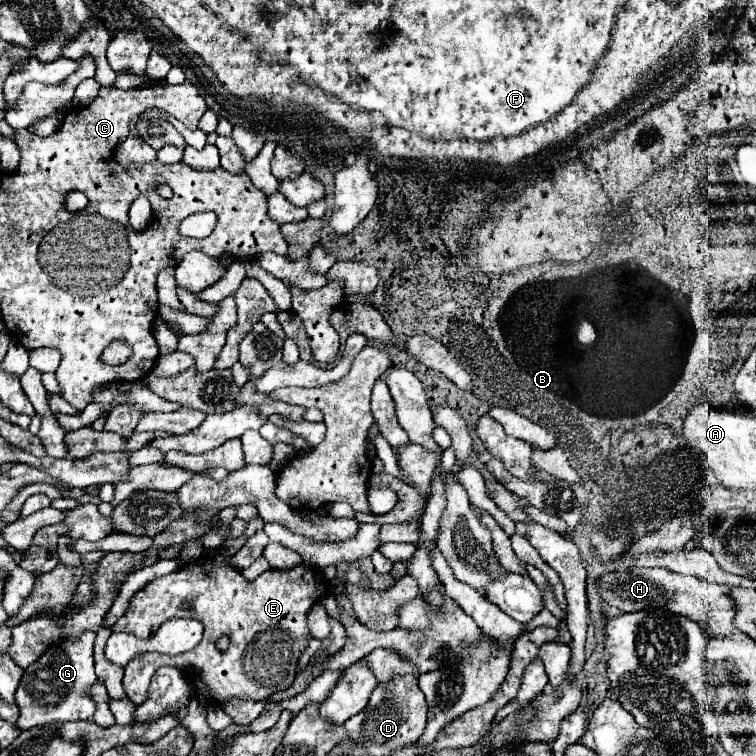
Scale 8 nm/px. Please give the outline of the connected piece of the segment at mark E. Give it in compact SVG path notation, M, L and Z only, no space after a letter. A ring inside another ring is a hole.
M205 556L185 564L173 574L151 580L133 594L129 608L115 622L113 632L127 632L147 640L155 636L165 620L195 618L205 628L203 640L193 650L179 656L159 652L135 656L129 666L125 666L123 676L127 698L135 704L143 704L147 700L151 676L161 666L199 670L201 680L209 686L209 696L217 704L223 704L233 696L265 700L275 692L287 690L295 680L297 660L311 636L307 628L307 610L325 596L325 590L327 584L307 566L295 566L291 570L271 568L253 582L247 582L235 568L215 566L213 560ZM185 600L193 604L191 610L181 610L181 602ZM221 636L229 638L229 648L225 652L215 646Z

